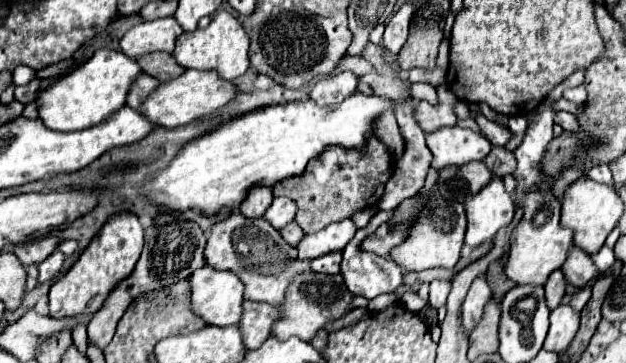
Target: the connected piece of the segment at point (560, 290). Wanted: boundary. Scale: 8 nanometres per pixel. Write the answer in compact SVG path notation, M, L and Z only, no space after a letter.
M555 270L553 276L547 278L545 282L545 298L547 298L547 306L553 310L555 306L561 304L561 298L565 294L565 278L561 270Z

